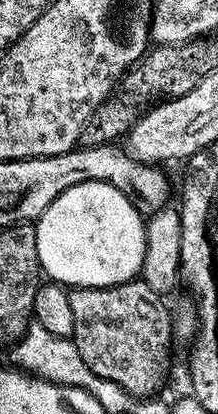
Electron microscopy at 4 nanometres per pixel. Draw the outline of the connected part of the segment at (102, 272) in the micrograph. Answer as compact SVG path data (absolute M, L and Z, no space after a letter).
M82 183L81 185L73 185L73 189L65 189L65 193L58 195L49 205L49 209L45 209L45 213L34 224L37 257L39 258L42 274L48 280L64 284L71 289L77 287L112 287L118 283L127 283L136 278L143 270L143 258L147 248L147 225L144 216L139 216L138 209L131 204L131 201L133 201L131 195L121 193L121 189L117 189L111 183Z

